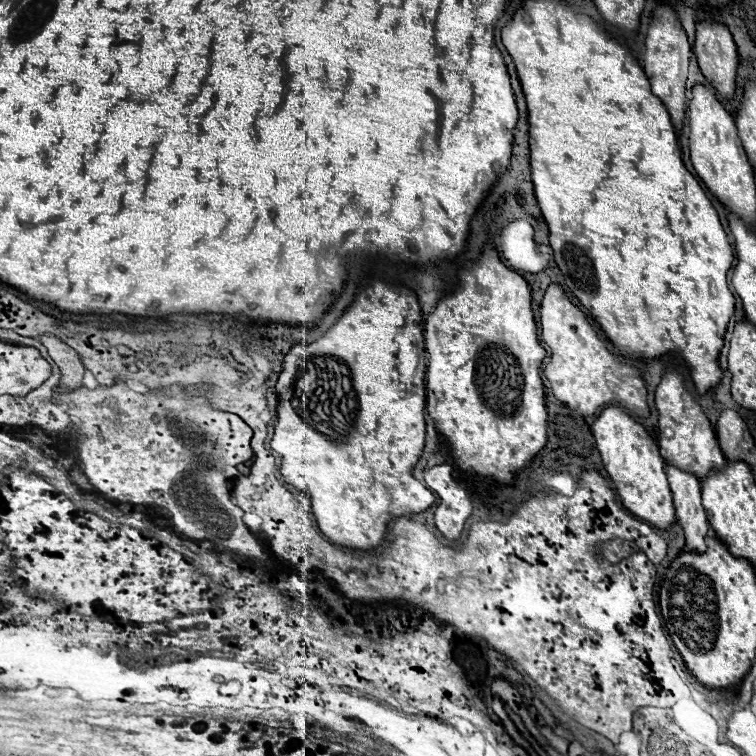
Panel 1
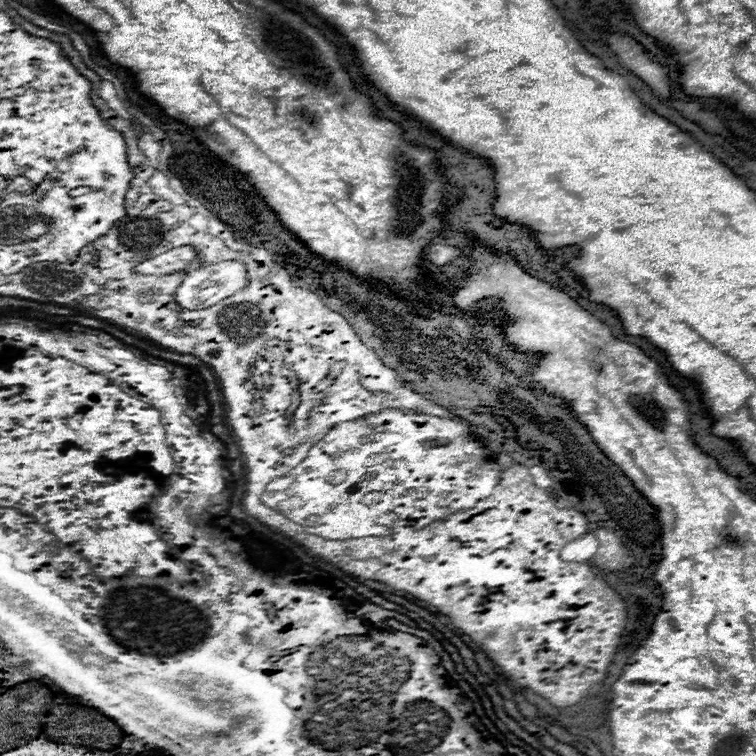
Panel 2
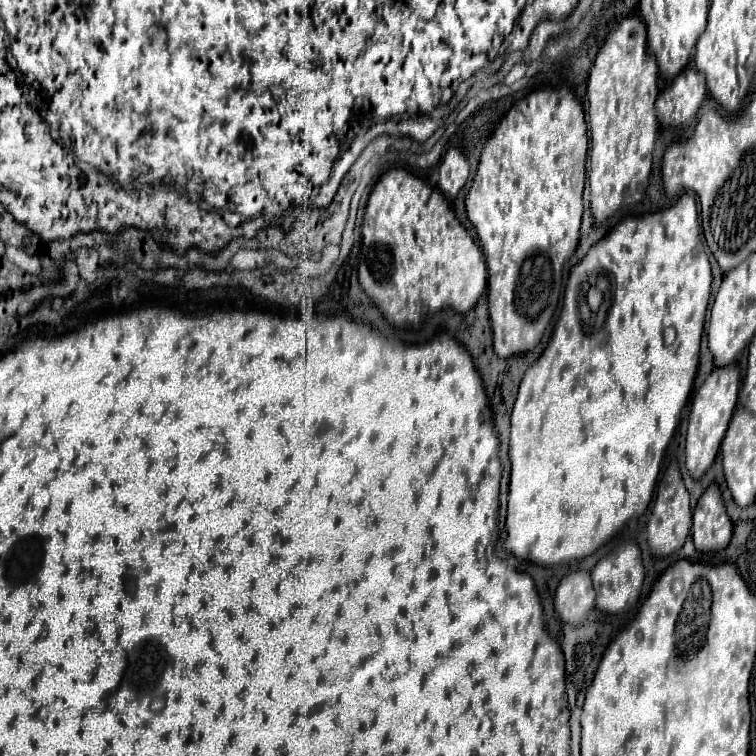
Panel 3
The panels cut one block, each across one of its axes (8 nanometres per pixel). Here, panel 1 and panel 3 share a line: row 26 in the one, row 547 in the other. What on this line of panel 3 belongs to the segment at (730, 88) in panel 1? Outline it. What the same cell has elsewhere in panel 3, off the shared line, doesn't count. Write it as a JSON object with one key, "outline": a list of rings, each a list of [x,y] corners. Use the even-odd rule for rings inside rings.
{"outline":[[[712,484],[694,510],[692,524],[694,546],[700,552],[720,552],[730,544],[732,538],[732,522],[726,514],[722,494],[716,484]]]}

